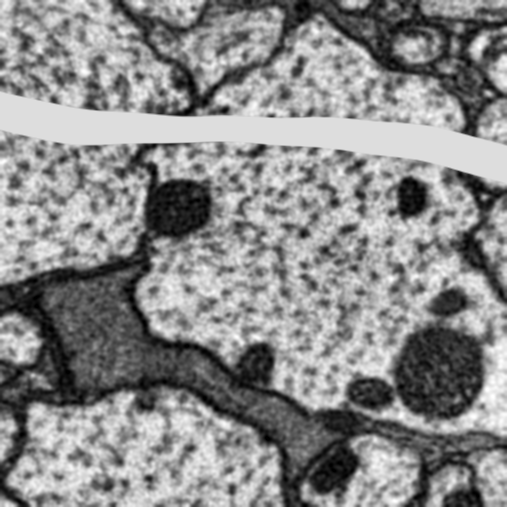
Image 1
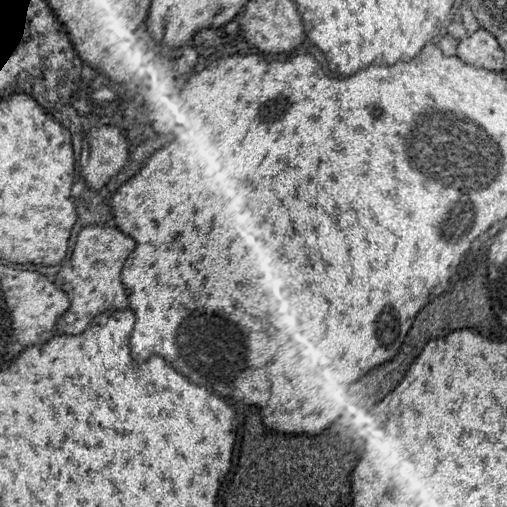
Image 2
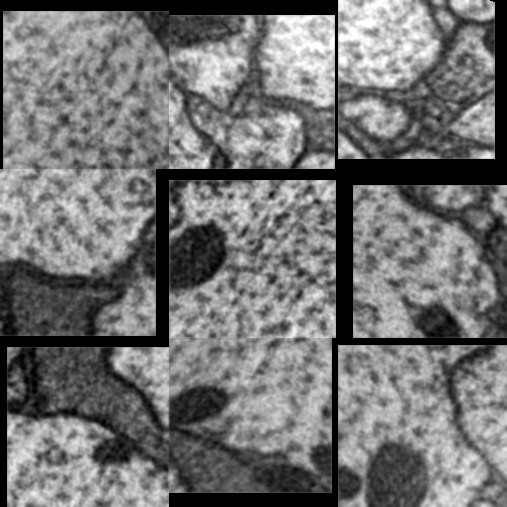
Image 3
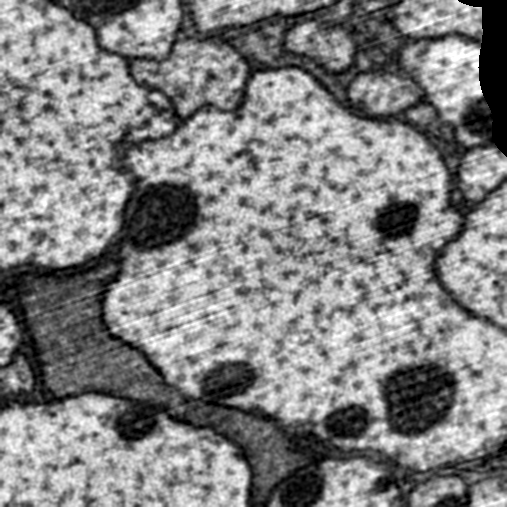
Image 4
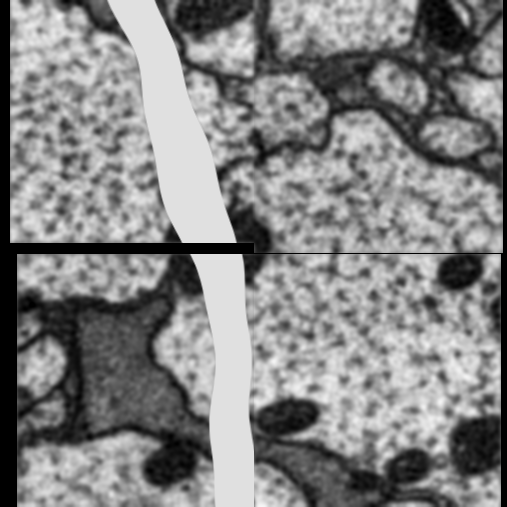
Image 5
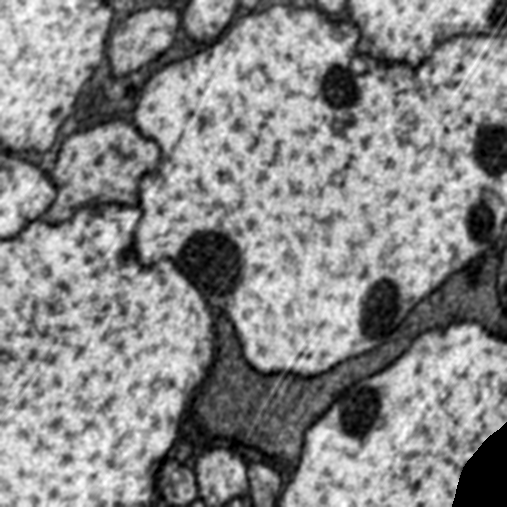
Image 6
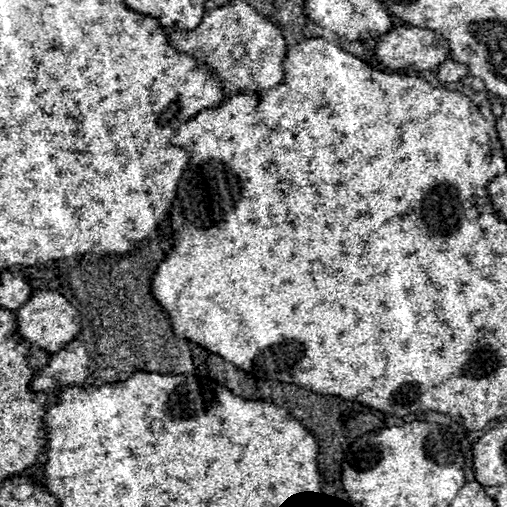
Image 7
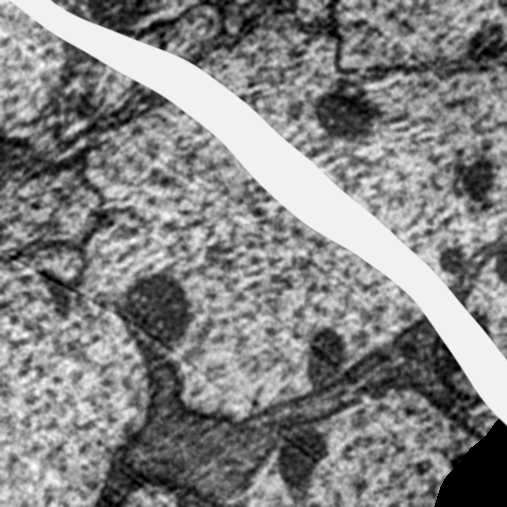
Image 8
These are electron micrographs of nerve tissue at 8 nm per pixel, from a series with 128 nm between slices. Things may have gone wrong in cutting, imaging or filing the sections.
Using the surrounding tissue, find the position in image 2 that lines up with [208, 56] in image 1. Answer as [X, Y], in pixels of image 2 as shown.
[97, 294]

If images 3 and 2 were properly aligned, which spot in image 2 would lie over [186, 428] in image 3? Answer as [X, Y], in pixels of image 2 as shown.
[408, 332]

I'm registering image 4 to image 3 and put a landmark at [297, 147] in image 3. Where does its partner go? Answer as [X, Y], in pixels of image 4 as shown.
[241, 68]

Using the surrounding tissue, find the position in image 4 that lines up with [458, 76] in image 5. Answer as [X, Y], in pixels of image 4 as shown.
[385, 33]

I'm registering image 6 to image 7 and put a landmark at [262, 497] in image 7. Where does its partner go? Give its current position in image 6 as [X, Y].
[489, 400]

